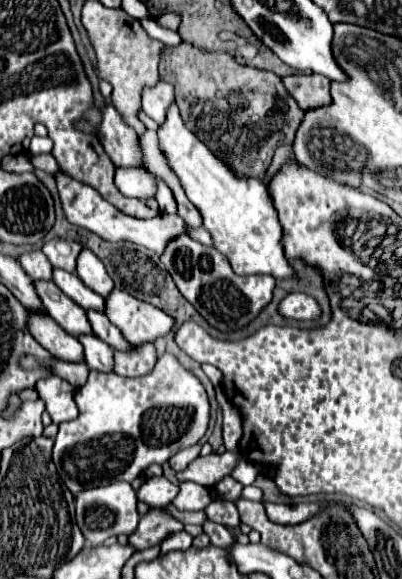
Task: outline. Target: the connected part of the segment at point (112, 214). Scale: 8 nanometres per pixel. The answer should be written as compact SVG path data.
M63 171L55 173L55 183L57 183L57 189L59 189L59 197L61 197L61 205L63 205L67 221L99 235L105 241L111 241L111 243L127 241L127 243L133 243L133 245L153 249L155 253L163 253L163 245L167 245L167 241L171 237L185 233L185 223L183 223L181 217L165 215L165 213L159 215L159 217L153 217L151 221L139 221L135 217L127 217L125 213L119 213L119 209L111 207L93 187L89 187L81 181L75 181L73 177L67 177L67 173L63 173Z

